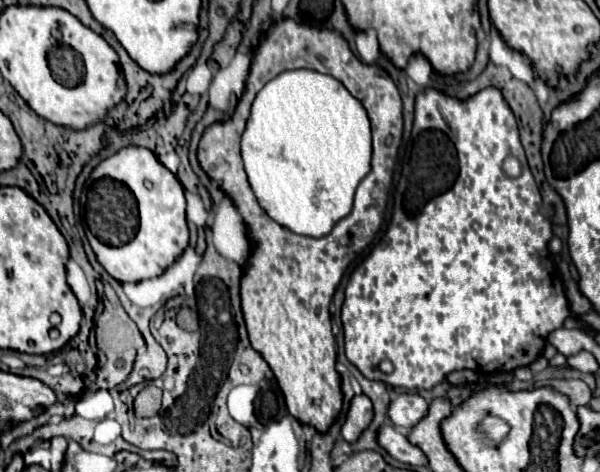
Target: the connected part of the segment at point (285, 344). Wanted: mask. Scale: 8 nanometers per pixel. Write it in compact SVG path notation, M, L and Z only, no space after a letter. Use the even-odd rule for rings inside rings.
M282 18L268 24L264 32L266 38L254 50L246 88L238 98L236 112L232 118L214 122L204 130L198 144L198 162L210 180L218 180L220 188L234 202L240 216L244 218L246 236L252 242L252 252L240 280L242 312L250 344L272 368L274 378L284 394L288 412L302 424L310 424L318 432L326 432L342 408L340 374L334 368L336 340L330 330L332 324L328 306L344 270L366 246L372 244L384 222L388 186L392 182L398 148L402 144L402 100L390 74L376 64L360 62L352 54L346 38L336 30ZM294 68L310 68L340 80L350 90L350 94L364 104L372 122L372 170L356 190L352 212L340 220L324 238L300 236L276 224L256 202L240 160L240 136L244 132L254 96L276 74Z

